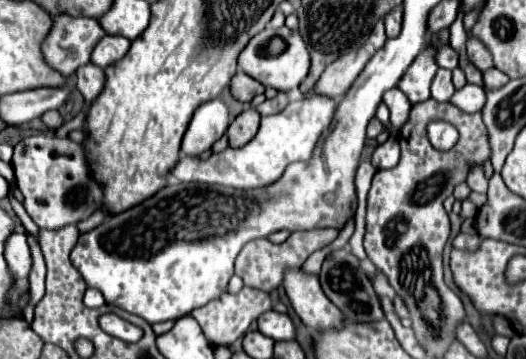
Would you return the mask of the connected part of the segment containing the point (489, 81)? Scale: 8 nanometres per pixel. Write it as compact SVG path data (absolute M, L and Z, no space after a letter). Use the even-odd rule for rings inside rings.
M488 69L488 71L484 71L484 85L488 87L488 89L498 89L498 87L502 87L504 83L508 83L510 79L508 79L508 75L504 75L502 71L498 71L498 69Z

